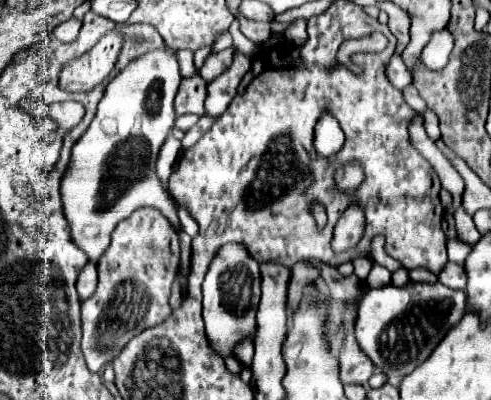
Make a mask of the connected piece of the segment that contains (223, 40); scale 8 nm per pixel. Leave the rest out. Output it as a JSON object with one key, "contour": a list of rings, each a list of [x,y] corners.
{"contour":[[[227,30],[227,32],[221,32],[221,34],[215,38],[215,44],[211,44],[211,54],[221,52],[221,50],[225,50],[225,48],[231,46],[231,44],[233,44],[233,38],[231,38],[229,30]]]}

